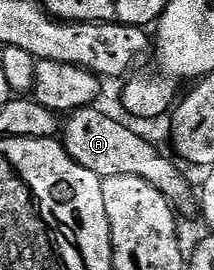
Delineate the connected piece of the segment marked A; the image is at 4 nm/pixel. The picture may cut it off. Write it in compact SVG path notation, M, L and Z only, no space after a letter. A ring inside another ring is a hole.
M95 109L75 111L65 120L60 131L60 142L72 158L84 169L96 173L101 180L108 177L131 175L142 177L148 185L152 185L166 195L171 201L182 199L189 193L190 187L186 184L181 173L173 161L166 155L161 155L159 148L138 137L131 130L126 129L117 121L104 117L103 113Z

